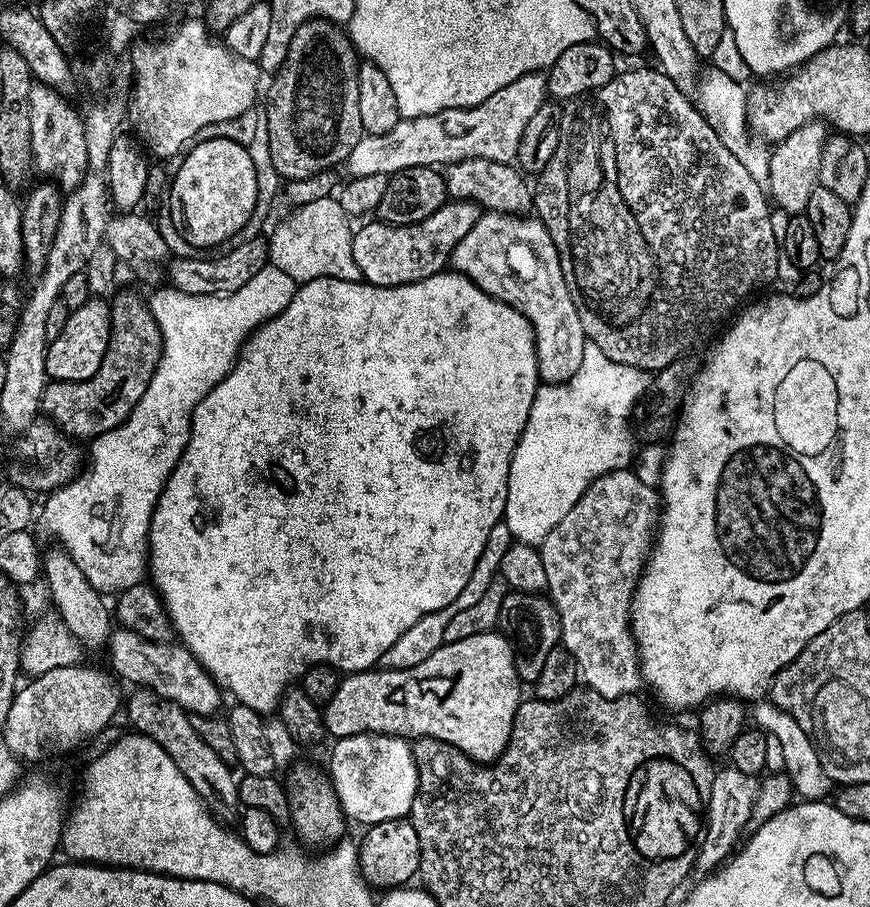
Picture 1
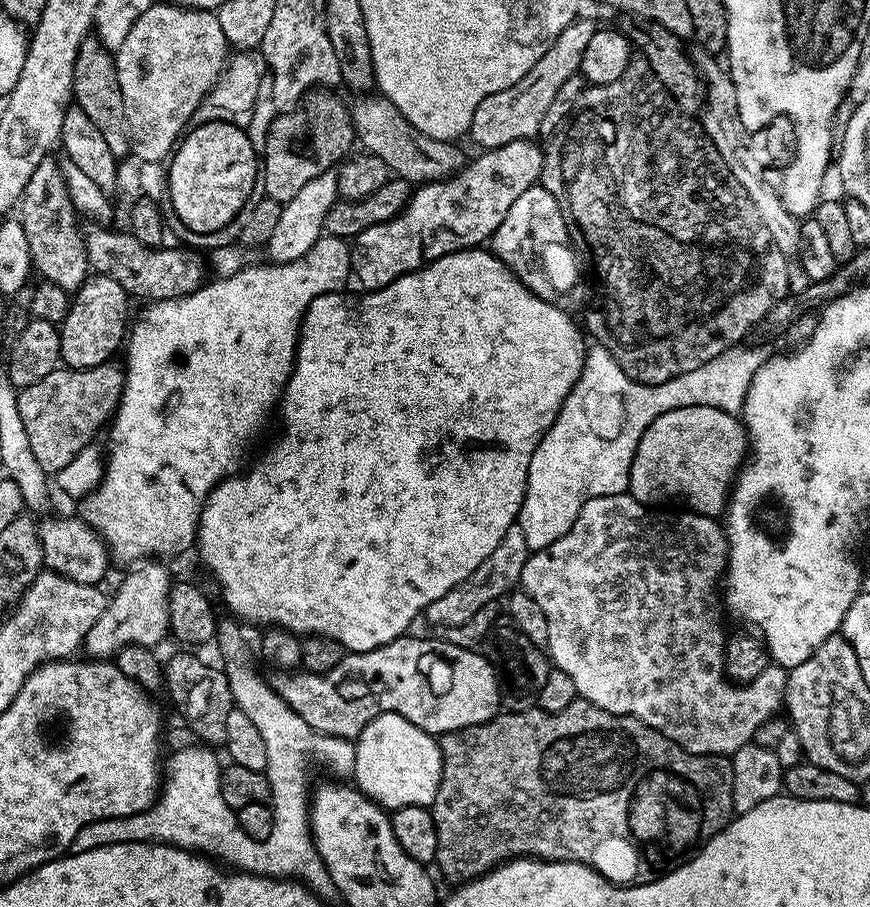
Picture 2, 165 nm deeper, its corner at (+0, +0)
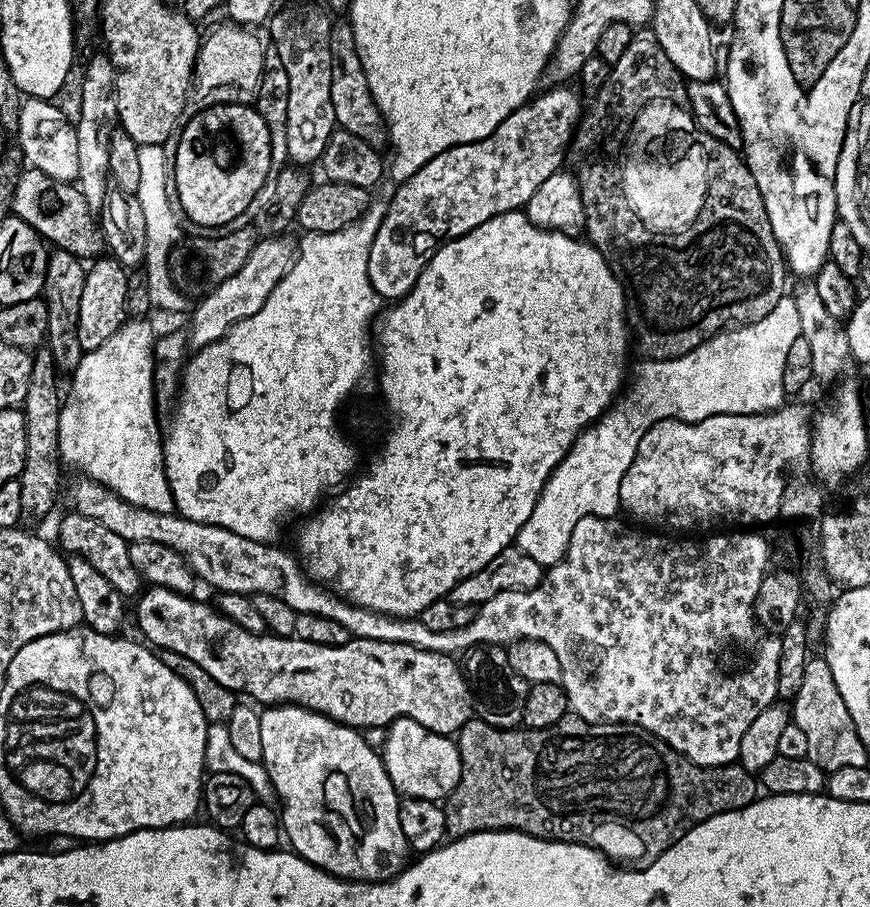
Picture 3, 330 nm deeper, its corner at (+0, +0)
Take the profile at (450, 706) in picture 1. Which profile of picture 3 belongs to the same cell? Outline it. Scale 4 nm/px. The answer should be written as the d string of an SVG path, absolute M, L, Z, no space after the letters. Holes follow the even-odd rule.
M149 587L139 593L136 604L136 624L153 649L177 652L182 658L190 658L222 682L231 692L243 694L260 706L295 706L328 716L349 728L367 730L384 728L405 716L426 730L443 736L459 733L460 727L474 716L474 692L470 681L451 655L431 652L425 648L402 642L382 642L354 638L342 646L318 646L314 642L302 642L295 638L271 634L250 634L245 628L232 624L230 618L221 616L211 603L191 600L191 595L172 592L169 588Z

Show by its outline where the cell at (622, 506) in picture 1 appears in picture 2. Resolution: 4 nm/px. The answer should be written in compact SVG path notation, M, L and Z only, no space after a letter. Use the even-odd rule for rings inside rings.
M619 492L618 494L610 494L609 496L599 496L598 498L590 498L590 502L586 502L582 506L582 510L578 510L578 518L574 518L574 526L570 526L570 530L566 530L566 534L562 534L562 538L558 538L558 542L550 542L550 546L546 546L542 550L531 553L526 562L526 566L522 566L522 574L520 575L519 587L530 598L534 598L534 602L538 602L539 609L542 614L546 614L546 626L548 627L548 643L546 645L547 655L550 657L551 663L557 669L566 674L570 674L570 682L574 682L576 694L579 699L588 700L594 706L598 706L602 710L606 710L610 714L618 714L619 716L633 716L635 720L641 720L646 726L650 726L654 730L658 730L666 738L670 738L679 748L685 748L690 754L695 756L718 756L721 758L731 757L733 752L738 751L740 747L751 741L754 730L758 730L758 726L762 726L762 722L766 722L771 716L777 715L781 711L784 702L784 691L788 685L788 672L779 666L770 666L766 670L762 670L762 674L758 674L758 678L751 680L749 684L734 684L724 674L724 645L726 643L726 632L720 629L720 612L722 616L722 604L719 599L712 600L712 595L717 595L718 589L721 587L722 581L726 575L728 567L728 537L725 536L723 527L713 517L699 516L696 512L687 510L681 511L680 516L676 516L671 520L668 516L659 516L659 511L653 510L649 505L638 502L628 492Z

